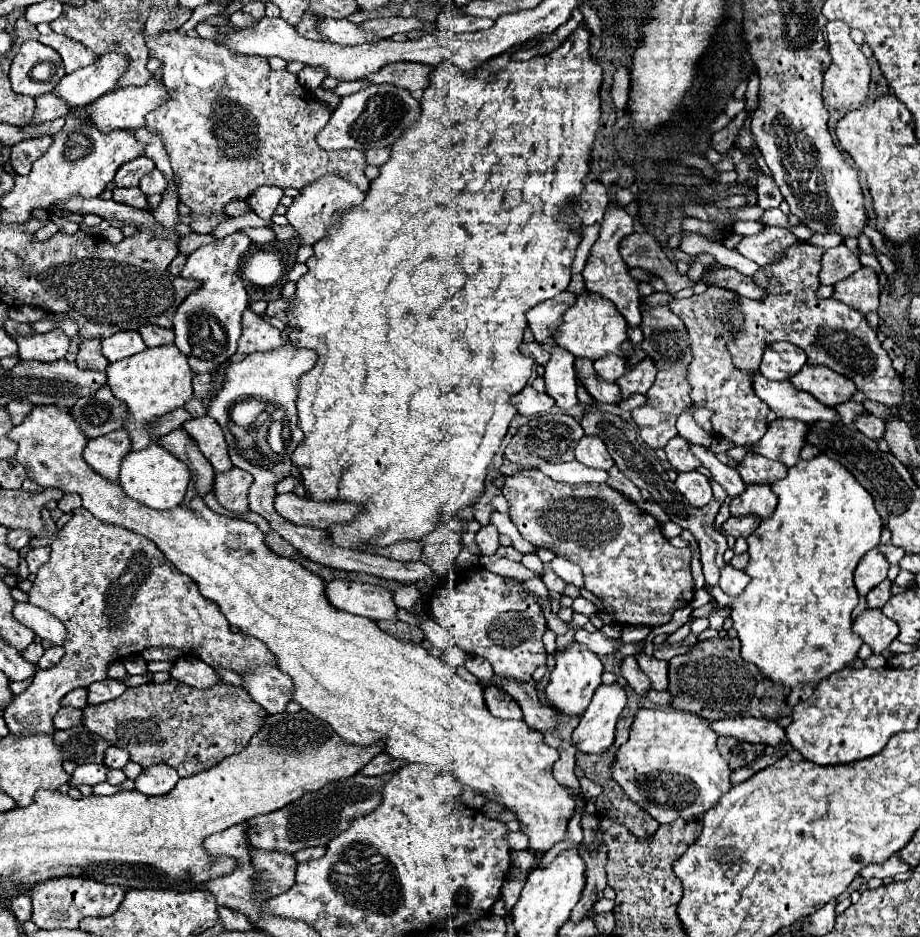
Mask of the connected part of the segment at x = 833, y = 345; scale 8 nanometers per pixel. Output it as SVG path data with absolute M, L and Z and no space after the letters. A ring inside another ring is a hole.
M793 244L781 262L763 266L753 280L767 290L765 300L739 298L745 324L741 334L729 344L733 364L745 372L759 372L763 350L767 344L787 340L807 352L807 364L829 366L843 376L849 376L857 390L867 398L883 402L889 408L899 406L903 400L903 380L893 370L891 358L881 346L877 332L869 328L865 316L839 300L819 300L815 290L819 288L819 258L825 250L809 244Z

